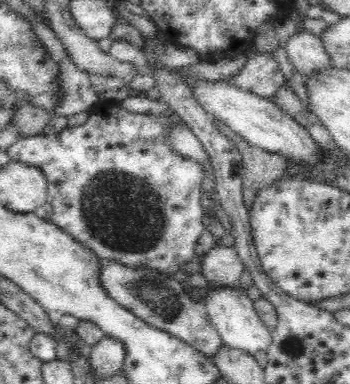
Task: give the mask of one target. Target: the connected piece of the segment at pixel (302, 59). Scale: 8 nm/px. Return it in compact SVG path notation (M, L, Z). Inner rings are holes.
M305 29L296 30L286 46L288 60L292 68L303 77L311 77L331 67L332 61L325 51L321 39Z

